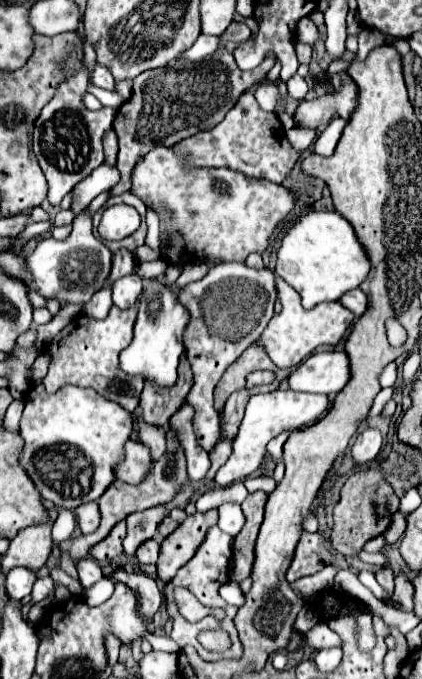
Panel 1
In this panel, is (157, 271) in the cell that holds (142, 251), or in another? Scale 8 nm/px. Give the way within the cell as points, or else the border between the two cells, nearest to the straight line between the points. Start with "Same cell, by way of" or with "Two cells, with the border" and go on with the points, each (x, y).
Two cells, with the border (136, 263), (145, 263), (148, 261), (155, 261), (161, 258)

